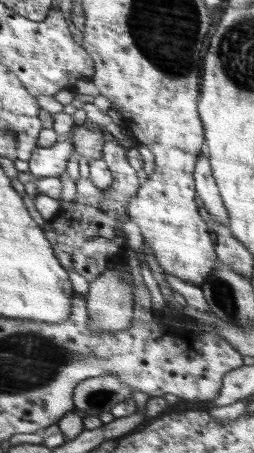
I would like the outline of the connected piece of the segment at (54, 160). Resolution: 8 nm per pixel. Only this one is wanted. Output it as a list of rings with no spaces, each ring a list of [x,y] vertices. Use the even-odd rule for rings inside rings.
[[[73,130],[66,140],[56,142],[50,147],[37,148],[32,152],[32,158],[28,160],[29,172],[37,179],[45,177],[57,177],[66,172],[67,162],[73,159],[74,150]]]

